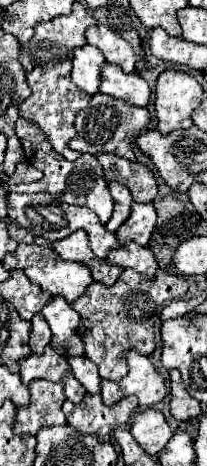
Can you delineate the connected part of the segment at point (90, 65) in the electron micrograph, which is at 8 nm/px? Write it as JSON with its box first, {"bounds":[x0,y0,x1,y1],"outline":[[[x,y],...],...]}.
{"bounds":[71,45,105,95],"outline":[[[83,45],[73,51],[73,69],[71,79],[73,83],[87,91],[89,95],[95,95],[99,91],[101,83],[101,65],[105,63],[103,53],[93,45]]]}

